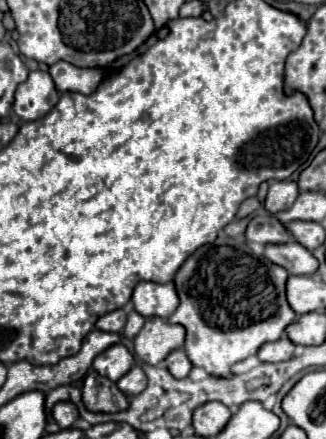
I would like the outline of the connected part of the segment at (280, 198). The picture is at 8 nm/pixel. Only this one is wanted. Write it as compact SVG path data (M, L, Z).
M284 180L284 182L272 182L268 196L266 196L266 210L268 212L280 212L280 210L288 210L294 200L298 198L300 190L298 184L292 180Z

